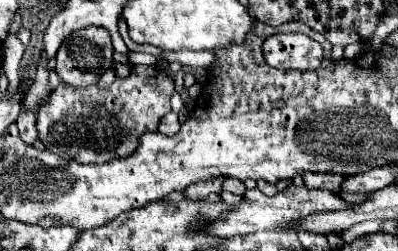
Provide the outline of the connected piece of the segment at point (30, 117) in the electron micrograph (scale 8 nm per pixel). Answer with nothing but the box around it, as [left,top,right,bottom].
[16,106,40,145]

